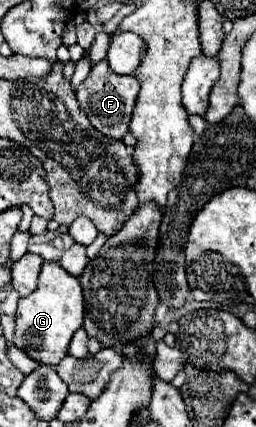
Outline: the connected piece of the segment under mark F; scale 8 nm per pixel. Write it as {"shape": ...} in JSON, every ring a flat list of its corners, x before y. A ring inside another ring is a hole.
{"shape":[[106,59,100,61,96,67,92,67,86,81,76,89,76,99,80,103,80,109,88,115,88,121,94,125,96,131,110,139,124,139,124,135,130,131,130,115,138,97,138,79,134,75,114,75,110,73,110,67,106,65]]}

